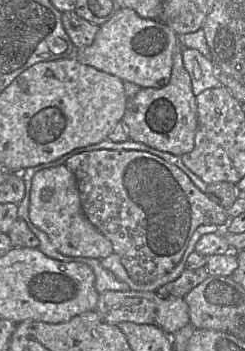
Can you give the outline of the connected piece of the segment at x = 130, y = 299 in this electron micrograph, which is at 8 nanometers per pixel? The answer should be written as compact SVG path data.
M106 291L99 295L95 311L110 324L133 322L154 325L170 335L190 323L189 307L184 298L163 298L152 291Z

